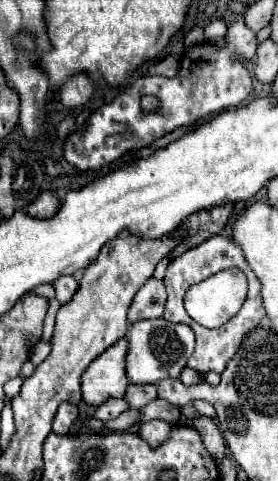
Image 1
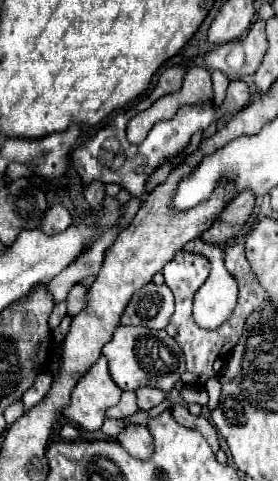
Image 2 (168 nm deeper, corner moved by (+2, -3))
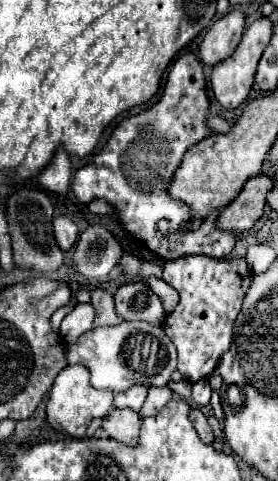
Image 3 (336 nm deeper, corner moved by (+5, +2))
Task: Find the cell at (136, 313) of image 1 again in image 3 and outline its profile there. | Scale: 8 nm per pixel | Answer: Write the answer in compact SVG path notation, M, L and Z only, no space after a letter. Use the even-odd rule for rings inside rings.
M131 281L117 289L115 311L123 321L147 321L159 325L165 319L161 299L143 281Z

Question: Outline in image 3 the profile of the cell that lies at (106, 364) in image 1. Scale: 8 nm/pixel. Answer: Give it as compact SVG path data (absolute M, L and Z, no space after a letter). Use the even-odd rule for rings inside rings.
M67 365L55 379L49 403L47 403L47 421L55 431L65 431L71 437L85 437L87 427L93 419L109 413L113 403L113 393L109 389L95 389L89 383L91 373L83 369L83 365Z

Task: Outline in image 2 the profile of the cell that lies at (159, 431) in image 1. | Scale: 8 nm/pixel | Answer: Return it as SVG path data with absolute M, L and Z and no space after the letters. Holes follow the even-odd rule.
M130 424L130 426L126 426L118 434L116 440L130 452L130 456L134 456L138 460L146 460L154 452L154 442L150 438L150 432L142 424Z

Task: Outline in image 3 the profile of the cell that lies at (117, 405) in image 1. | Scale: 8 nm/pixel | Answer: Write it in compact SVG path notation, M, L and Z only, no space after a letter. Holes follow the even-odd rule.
M133 385L131 389L127 389L127 391L115 395L113 407L139 411L141 405L143 405L143 401L145 401L145 397L147 397L147 387L143 387L143 385Z

